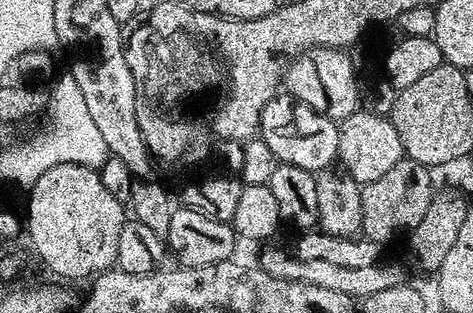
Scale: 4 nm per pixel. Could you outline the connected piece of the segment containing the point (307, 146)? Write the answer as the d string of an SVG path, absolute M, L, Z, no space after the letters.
M278 93L266 101L266 109L262 109L258 135L270 145L277 161L315 173L337 162L339 132L337 120L310 109L310 105L298 101L293 95Z

